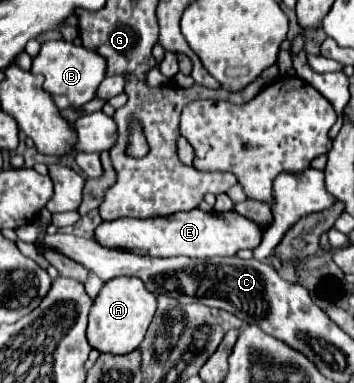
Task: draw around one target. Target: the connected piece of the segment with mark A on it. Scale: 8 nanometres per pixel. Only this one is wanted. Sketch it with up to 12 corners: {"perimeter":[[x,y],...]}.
{"perimeter":[[137,278],[103,284],[87,340],[129,354],[145,338],[157,298]]}

